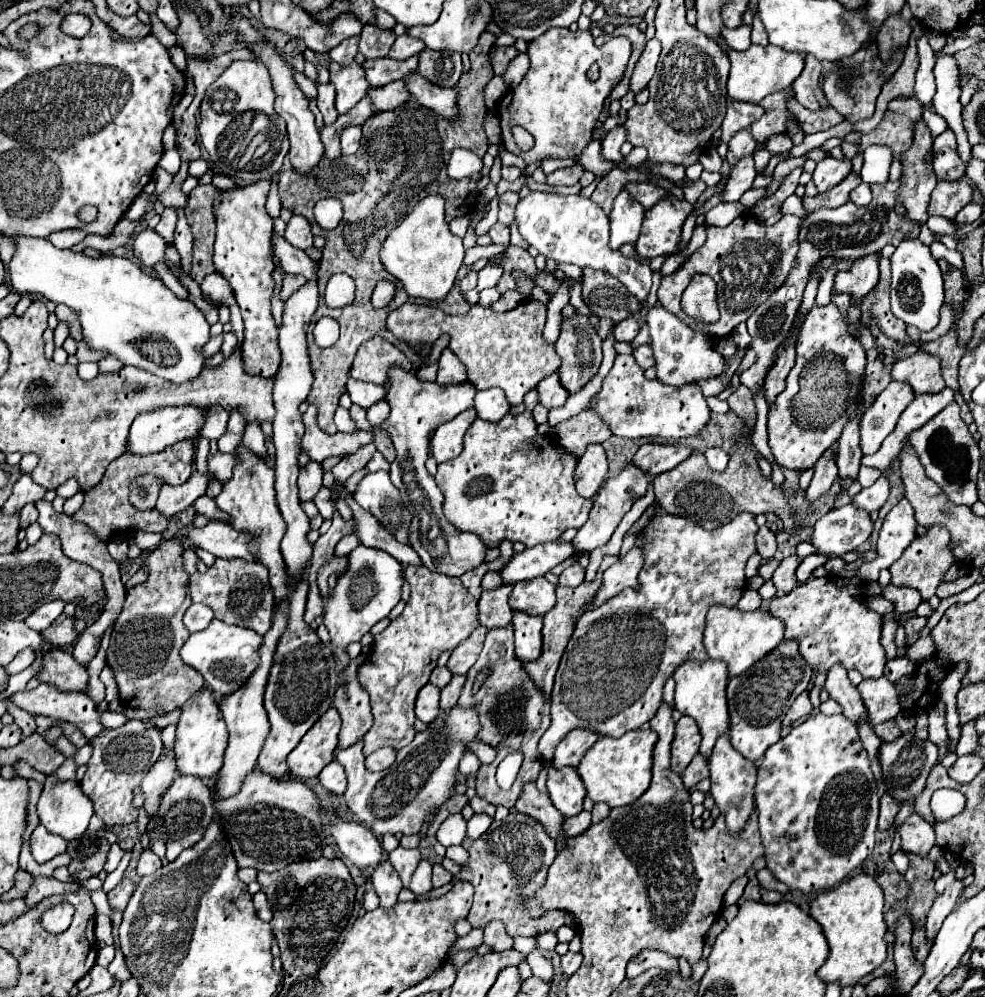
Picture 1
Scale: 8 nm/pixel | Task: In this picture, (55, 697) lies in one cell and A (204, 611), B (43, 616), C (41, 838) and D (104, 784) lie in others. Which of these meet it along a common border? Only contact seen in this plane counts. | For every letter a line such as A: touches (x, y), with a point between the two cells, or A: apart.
A: apart
B: apart
C: apart
D: touches (96, 734)

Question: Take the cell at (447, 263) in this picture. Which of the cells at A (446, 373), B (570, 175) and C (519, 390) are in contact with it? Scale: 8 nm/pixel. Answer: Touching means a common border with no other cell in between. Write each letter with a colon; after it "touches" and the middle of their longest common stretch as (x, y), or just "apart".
A: apart
B: apart
C: touches (426, 302)

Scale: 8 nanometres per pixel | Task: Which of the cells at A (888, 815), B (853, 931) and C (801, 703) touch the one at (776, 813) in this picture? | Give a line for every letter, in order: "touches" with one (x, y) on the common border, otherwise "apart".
A: touches (878, 810)
B: touches (838, 884)
C: touches (801, 719)

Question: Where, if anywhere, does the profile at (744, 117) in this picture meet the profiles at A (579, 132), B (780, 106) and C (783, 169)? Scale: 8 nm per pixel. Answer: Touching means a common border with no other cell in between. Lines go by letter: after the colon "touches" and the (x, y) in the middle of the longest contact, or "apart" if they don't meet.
A: apart
B: touches (759, 117)
C: apart

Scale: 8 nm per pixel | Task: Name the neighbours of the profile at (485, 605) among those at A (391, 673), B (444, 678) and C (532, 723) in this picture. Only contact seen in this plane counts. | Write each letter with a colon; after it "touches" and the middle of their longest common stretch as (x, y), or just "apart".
A: touches (478, 613)
B: apart
C: touches (499, 627)

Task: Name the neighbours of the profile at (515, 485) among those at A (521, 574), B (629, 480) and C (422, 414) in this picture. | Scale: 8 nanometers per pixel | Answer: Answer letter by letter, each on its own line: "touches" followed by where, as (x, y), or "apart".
A: touches (543, 542)
B: touches (588, 514)
C: touches (451, 522)

